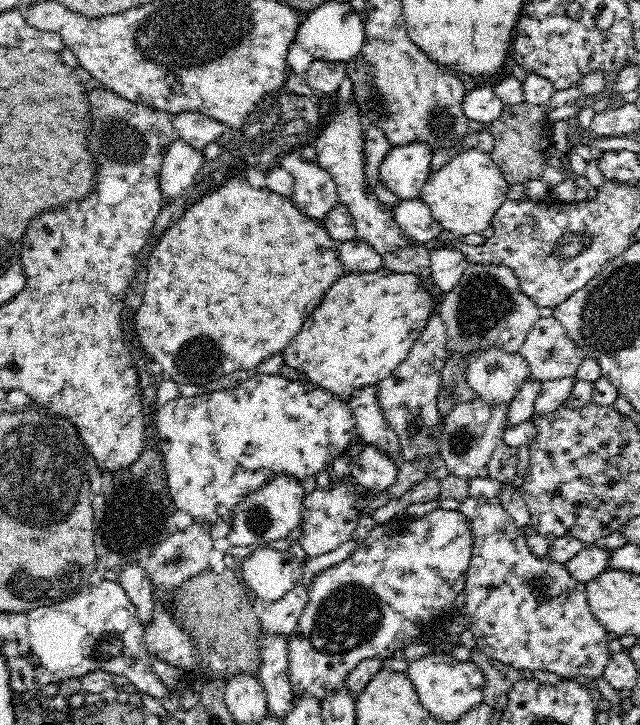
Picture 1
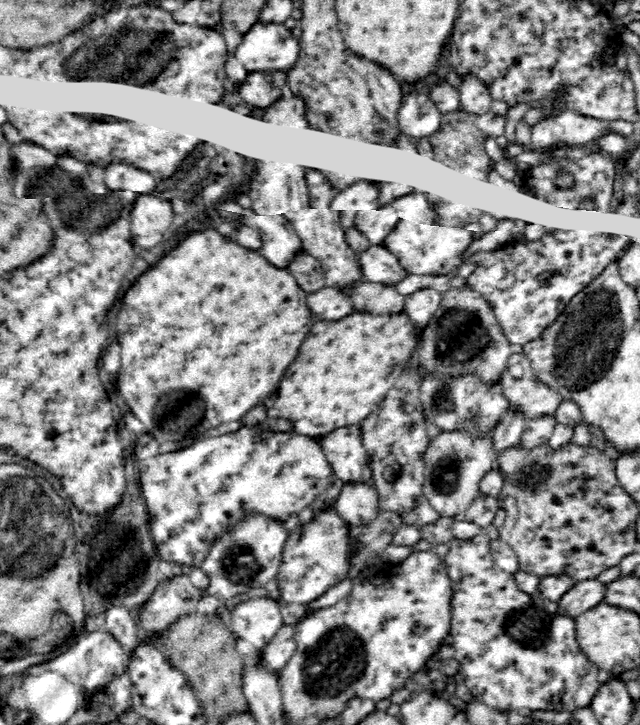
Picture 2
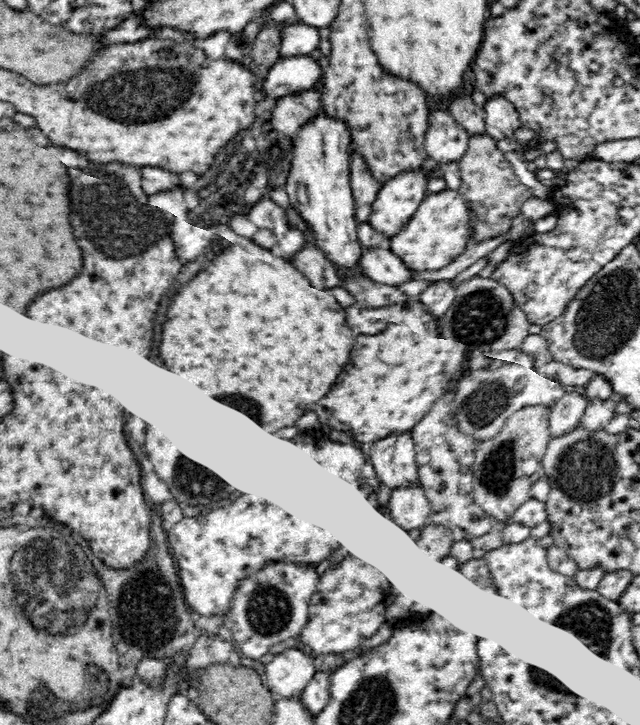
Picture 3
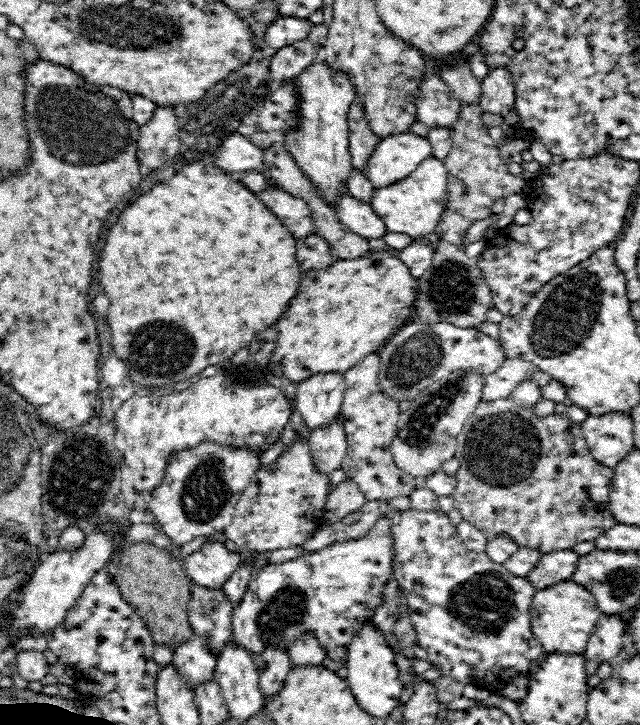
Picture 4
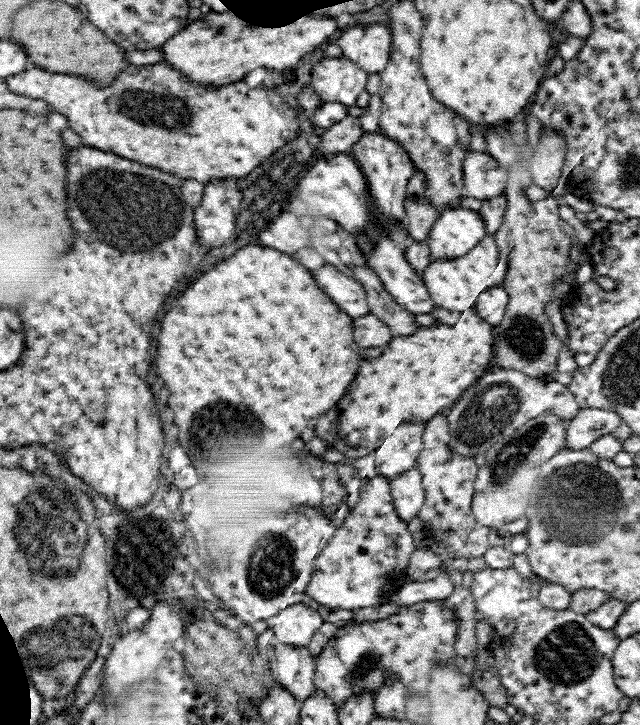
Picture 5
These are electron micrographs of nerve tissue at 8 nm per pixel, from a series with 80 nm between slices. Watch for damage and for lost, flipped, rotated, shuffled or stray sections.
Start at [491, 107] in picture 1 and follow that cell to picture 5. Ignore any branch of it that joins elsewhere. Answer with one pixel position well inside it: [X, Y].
[485, 179]

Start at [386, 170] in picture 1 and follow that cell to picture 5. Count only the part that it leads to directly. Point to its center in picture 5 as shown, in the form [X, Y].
[456, 233]

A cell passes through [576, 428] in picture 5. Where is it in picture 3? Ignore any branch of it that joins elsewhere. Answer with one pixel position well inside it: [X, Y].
[566, 414]

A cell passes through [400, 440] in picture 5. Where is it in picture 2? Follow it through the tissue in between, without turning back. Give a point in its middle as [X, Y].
[343, 447]

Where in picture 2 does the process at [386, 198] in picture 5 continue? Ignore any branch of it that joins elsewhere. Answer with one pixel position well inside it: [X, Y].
[279, 195]

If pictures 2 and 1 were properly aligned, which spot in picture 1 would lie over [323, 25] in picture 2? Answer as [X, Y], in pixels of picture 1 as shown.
[386, 8]

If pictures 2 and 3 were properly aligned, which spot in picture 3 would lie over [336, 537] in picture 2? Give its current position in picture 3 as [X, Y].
[365, 589]

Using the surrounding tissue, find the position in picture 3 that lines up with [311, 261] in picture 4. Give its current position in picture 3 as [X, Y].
[362, 324]

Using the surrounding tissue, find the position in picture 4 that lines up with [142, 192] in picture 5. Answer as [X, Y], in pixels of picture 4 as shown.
[90, 103]

